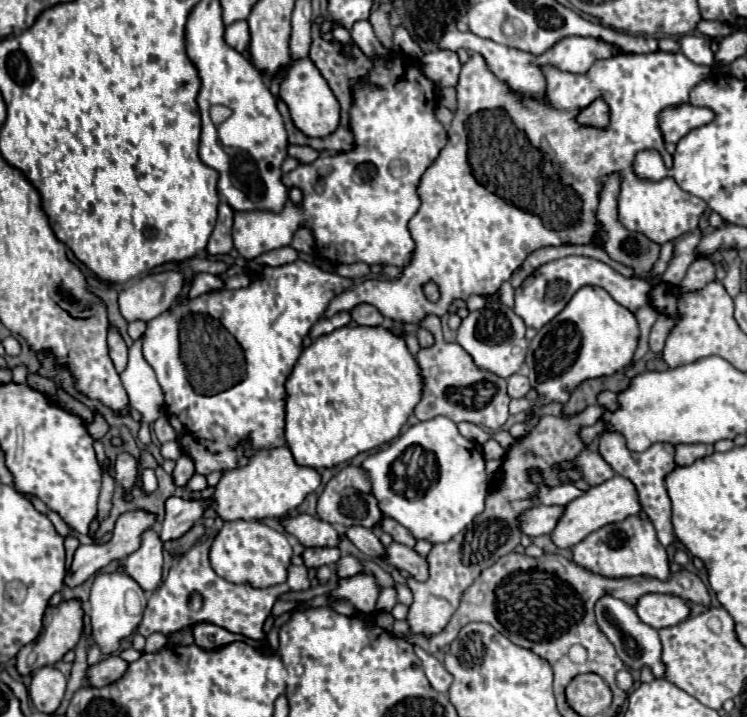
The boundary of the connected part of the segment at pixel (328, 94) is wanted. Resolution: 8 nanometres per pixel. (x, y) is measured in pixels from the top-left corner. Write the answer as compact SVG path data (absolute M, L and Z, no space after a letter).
M300 59L290 67L288 77L280 85L280 97L288 105L294 125L308 137L329 135L339 126L340 105L310 59Z

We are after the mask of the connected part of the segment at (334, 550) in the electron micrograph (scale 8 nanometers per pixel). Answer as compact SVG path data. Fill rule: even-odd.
M310 547L302 553L306 567L322 567L322 565L334 565L340 559L338 547Z

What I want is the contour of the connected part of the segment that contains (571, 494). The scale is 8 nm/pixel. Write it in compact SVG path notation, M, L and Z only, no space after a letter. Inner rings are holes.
M568 483L568 485L558 485L558 487L542 487L538 489L536 495L542 505L568 505L570 501L580 497L582 491Z

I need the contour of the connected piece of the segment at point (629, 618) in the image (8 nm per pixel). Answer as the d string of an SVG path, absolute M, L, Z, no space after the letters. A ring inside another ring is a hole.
M600 597L600 601L596 601L594 605L594 613L596 613L596 623L600 627L600 631L608 637L608 641L614 645L618 657L624 661L624 665L628 665L630 669L642 669L642 665L650 665L652 673L656 677L664 675L664 663L660 661L660 653L662 653L662 645L660 645L660 637L658 631L646 623L640 621L640 617L636 615L634 607L626 605L624 601L616 599L616 597Z

